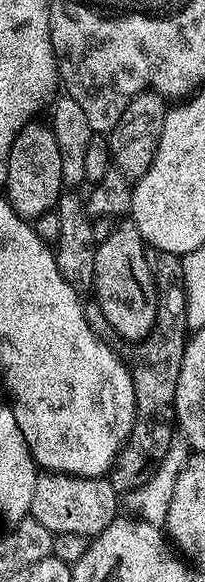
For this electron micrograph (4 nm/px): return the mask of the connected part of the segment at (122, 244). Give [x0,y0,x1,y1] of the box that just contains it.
[92,220,157,344]

